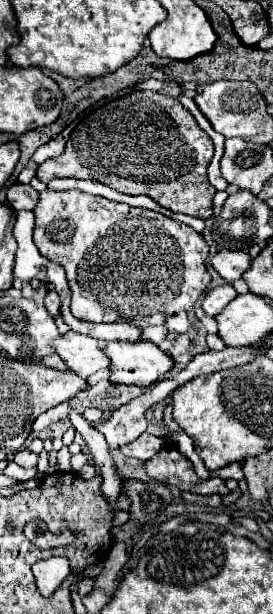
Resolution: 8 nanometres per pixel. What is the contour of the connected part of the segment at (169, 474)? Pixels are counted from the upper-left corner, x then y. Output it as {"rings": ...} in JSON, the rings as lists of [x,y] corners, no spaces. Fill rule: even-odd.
{"rings":[[[165,442],[163,450],[159,450],[151,460],[145,462],[145,470],[153,480],[163,480],[163,484],[179,488],[179,490],[191,490],[197,494],[229,494],[231,490],[225,486],[225,480],[221,478],[209,478],[201,480],[193,464],[177,450],[175,444]]]}

